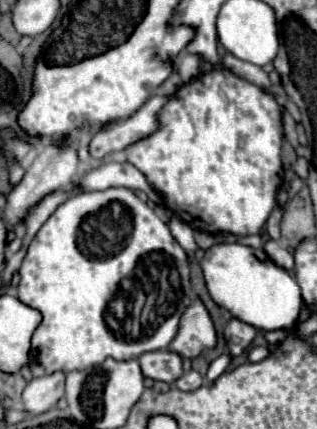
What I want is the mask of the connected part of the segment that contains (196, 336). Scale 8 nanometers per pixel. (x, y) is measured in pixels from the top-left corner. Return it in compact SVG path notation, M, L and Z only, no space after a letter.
M195 299L179 319L179 331L169 345L169 351L179 353L183 359L195 359L205 349L217 345L217 331L207 307Z

